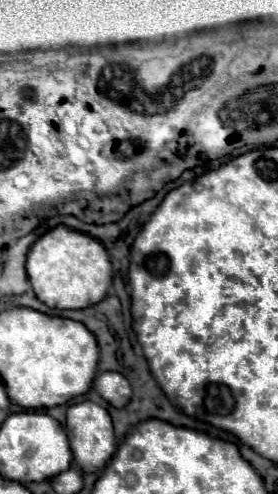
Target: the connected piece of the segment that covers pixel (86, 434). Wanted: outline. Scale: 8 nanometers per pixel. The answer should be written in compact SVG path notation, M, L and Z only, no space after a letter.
M91 400L73 404L67 408L65 428L67 428L67 438L69 438L71 452L73 452L73 460L79 464L81 472L101 472L115 454L115 434L113 434L111 416L107 414L107 410Z

